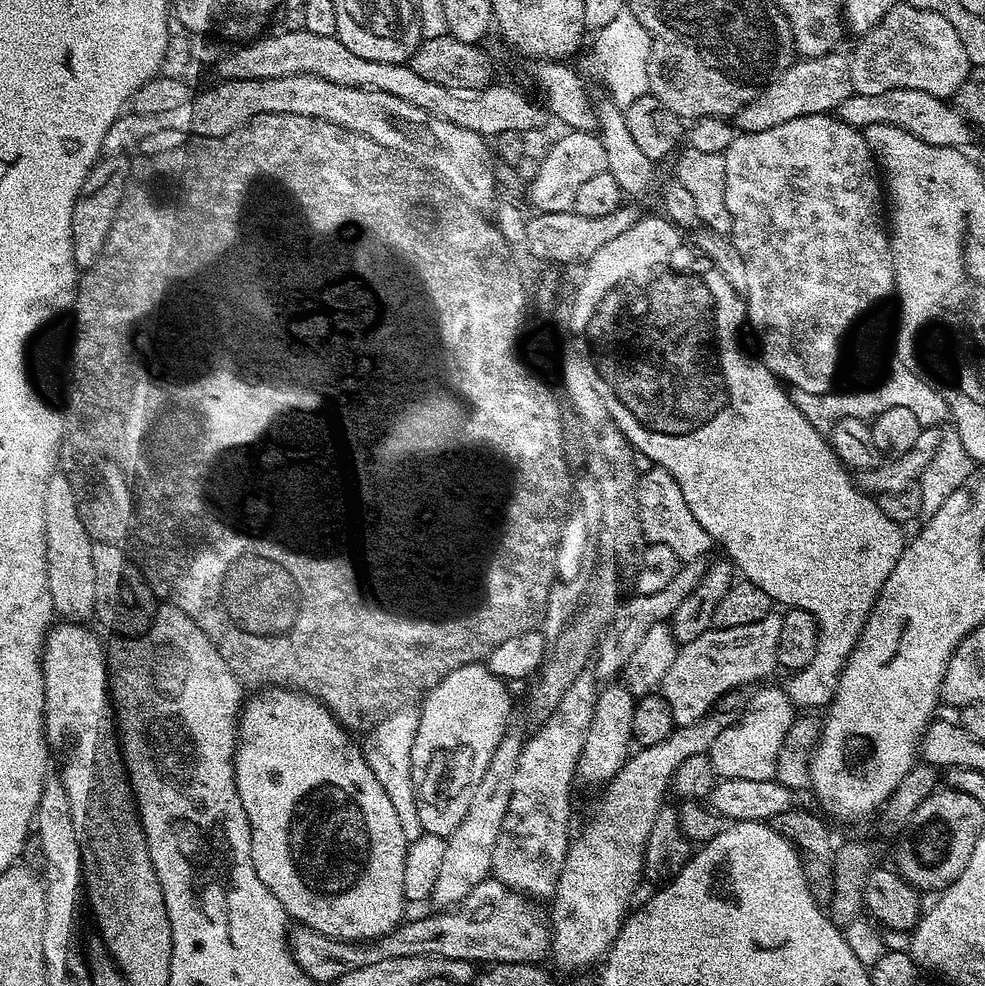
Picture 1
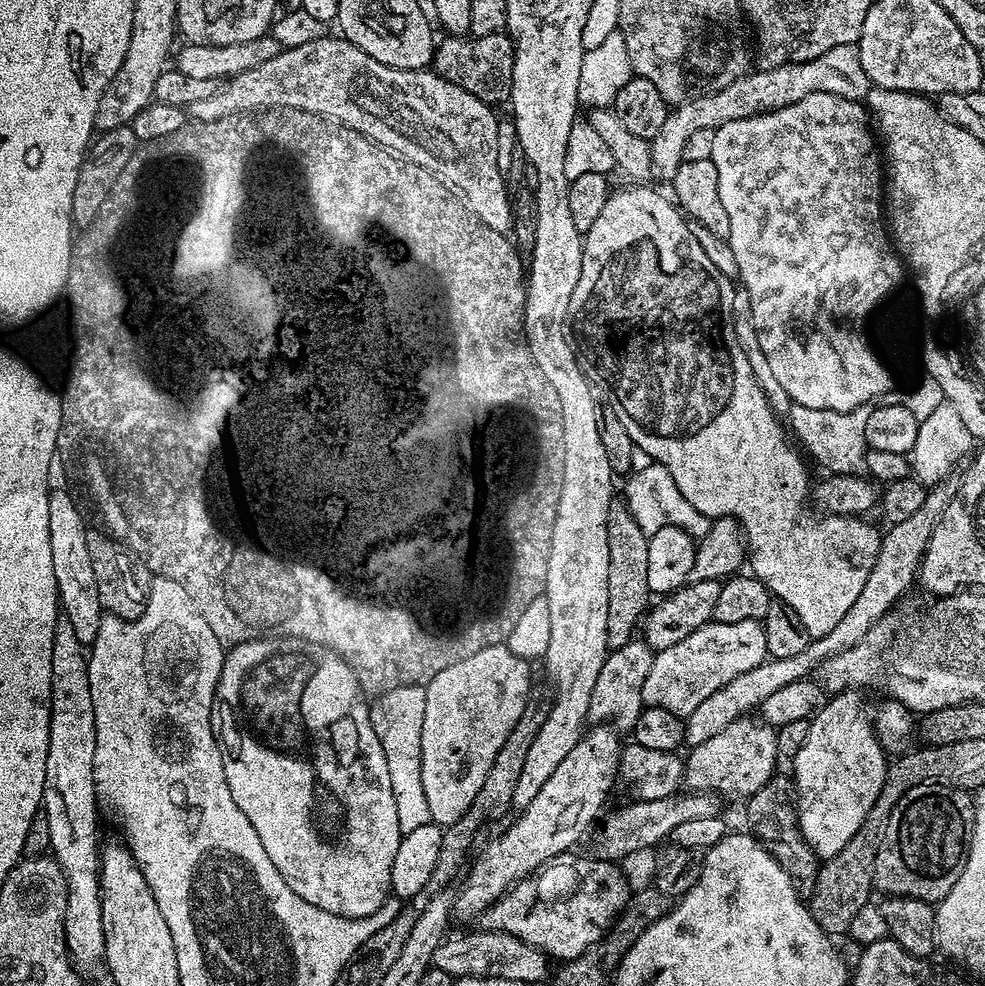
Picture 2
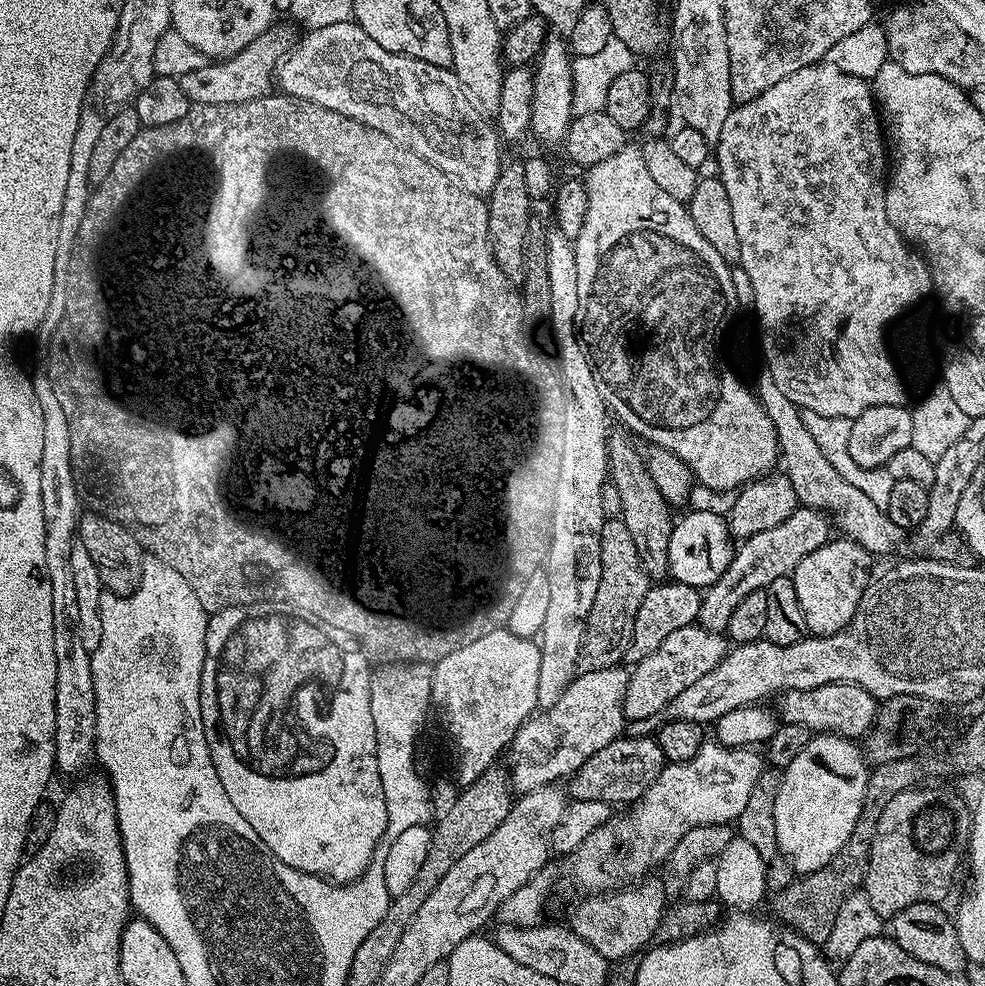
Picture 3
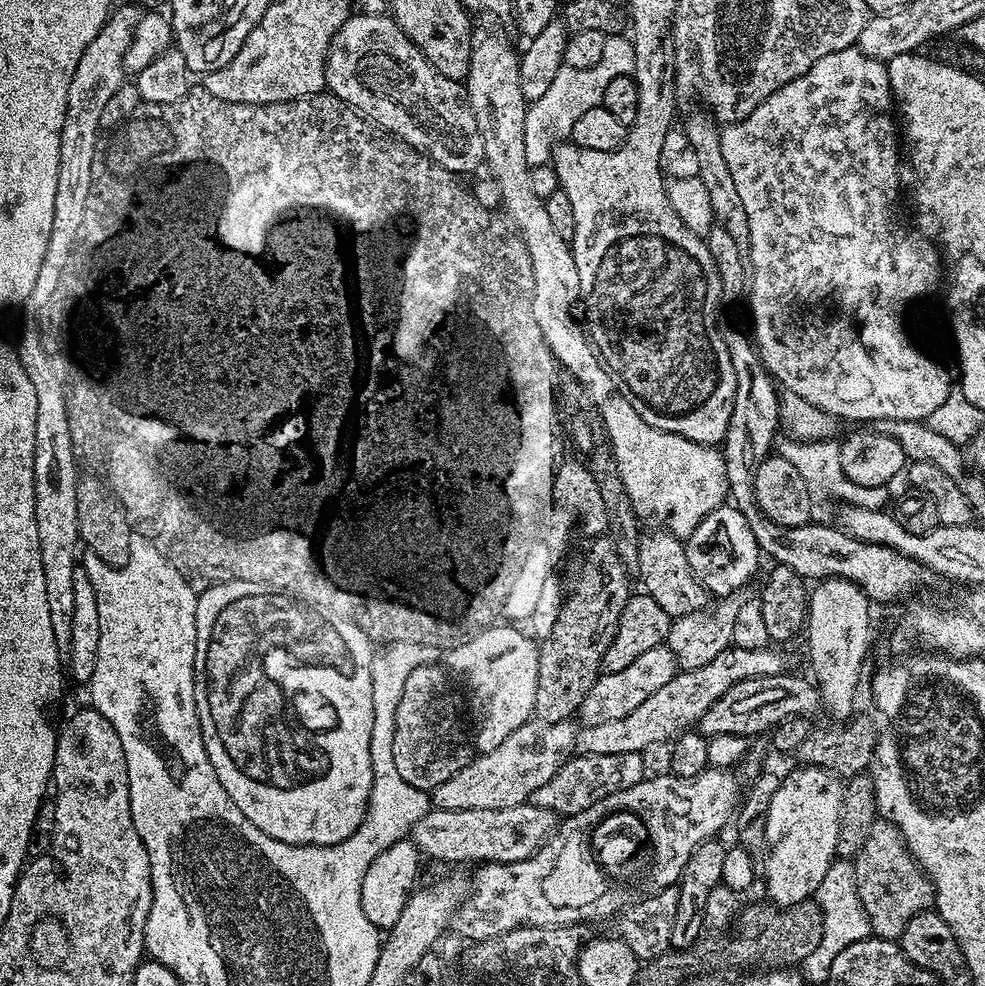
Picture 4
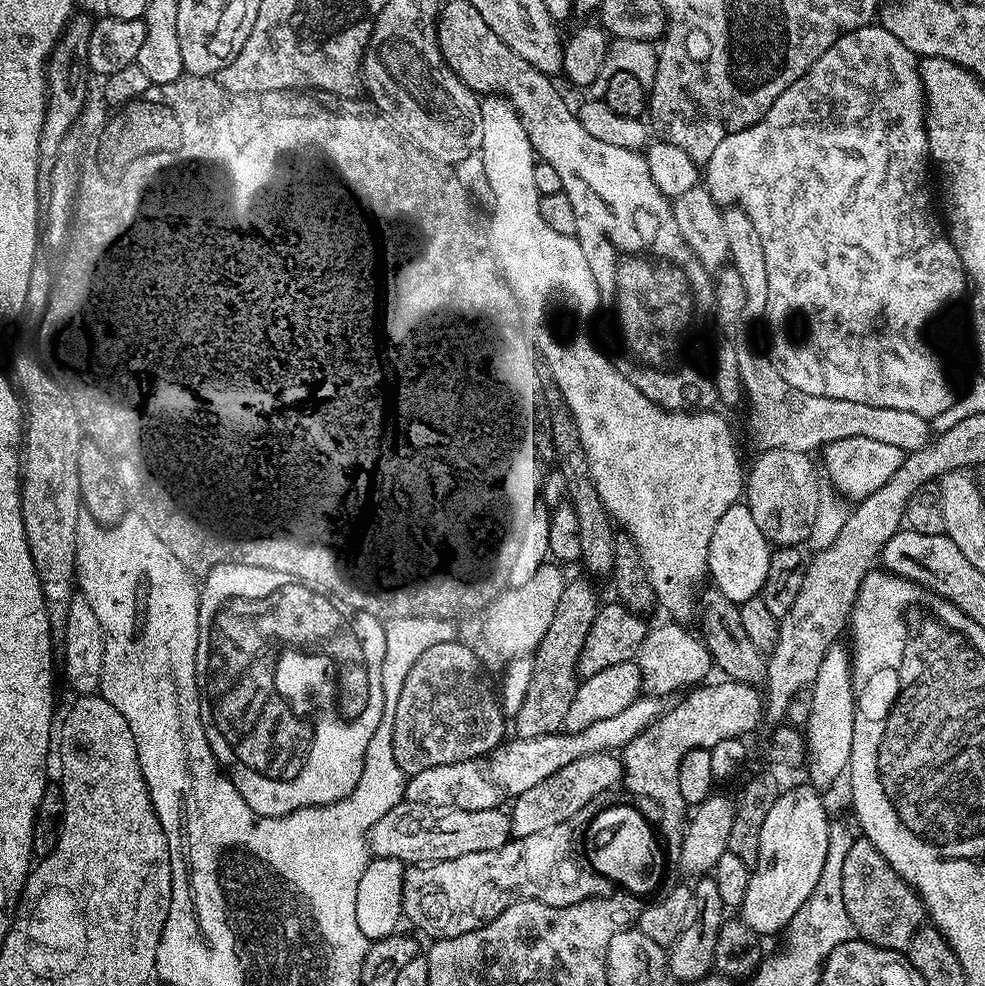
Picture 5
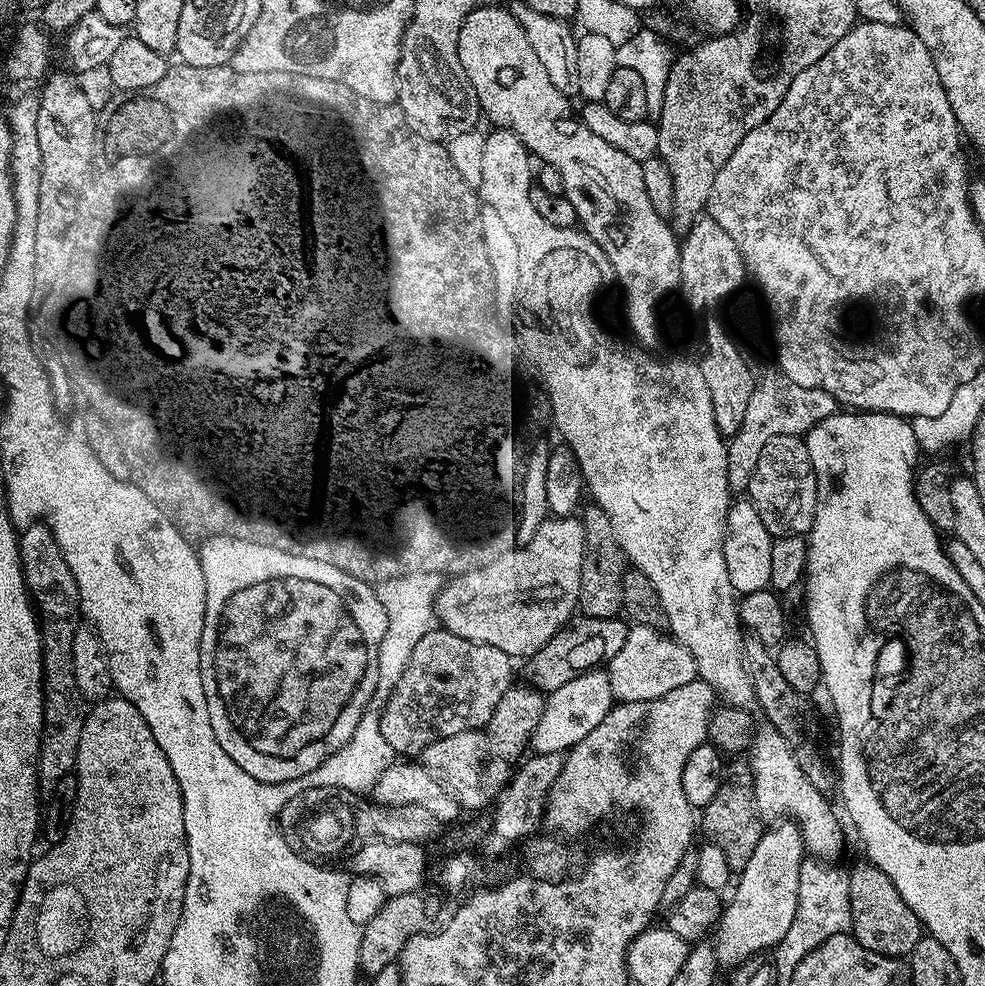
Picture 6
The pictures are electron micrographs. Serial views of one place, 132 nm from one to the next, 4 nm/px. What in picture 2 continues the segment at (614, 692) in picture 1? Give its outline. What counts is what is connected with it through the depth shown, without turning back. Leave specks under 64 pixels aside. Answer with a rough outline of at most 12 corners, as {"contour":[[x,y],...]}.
{"contour":[[589,727],[534,802],[471,861],[475,921],[571,852],[618,784],[621,733]]}

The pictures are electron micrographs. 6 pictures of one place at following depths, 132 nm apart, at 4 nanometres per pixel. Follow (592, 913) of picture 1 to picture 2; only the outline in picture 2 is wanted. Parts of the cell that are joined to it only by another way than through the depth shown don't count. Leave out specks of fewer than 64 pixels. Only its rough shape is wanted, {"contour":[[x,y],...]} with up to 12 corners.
{"contour":[[957,481],[881,535],[854,606],[791,658],[730,678],[685,719],[698,745],[864,640],[914,584]]}

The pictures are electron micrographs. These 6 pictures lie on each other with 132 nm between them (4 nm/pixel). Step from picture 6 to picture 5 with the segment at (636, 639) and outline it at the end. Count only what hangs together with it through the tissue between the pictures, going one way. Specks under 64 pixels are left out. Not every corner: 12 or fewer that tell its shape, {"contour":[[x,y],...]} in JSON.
{"contour":[[680,622],[649,627],[634,659],[647,695],[707,681],[712,656]]}

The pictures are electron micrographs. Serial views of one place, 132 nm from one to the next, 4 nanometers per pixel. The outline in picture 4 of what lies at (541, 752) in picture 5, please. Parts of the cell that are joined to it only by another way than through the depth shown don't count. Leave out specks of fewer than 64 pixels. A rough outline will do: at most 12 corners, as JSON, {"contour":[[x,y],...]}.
{"contour":[[772,646],[677,671],[642,706],[581,727],[575,751],[647,753],[699,725],[746,678],[781,675]]}

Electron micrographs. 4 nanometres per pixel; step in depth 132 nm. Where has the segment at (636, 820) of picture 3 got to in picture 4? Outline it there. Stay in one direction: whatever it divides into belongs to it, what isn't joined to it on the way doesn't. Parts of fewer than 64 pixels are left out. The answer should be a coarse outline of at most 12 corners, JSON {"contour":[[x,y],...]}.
{"contour":[[729,769],[646,776],[555,829],[560,852],[591,846],[610,814],[647,828],[648,875],[677,885],[694,850],[740,800]]}

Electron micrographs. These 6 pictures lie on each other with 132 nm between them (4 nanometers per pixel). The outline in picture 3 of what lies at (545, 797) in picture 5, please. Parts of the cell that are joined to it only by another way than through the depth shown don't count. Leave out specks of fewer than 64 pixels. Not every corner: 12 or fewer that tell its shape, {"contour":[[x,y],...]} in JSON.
{"contour":[[652,736],[619,738],[570,777],[572,800],[631,805],[666,761]]}

